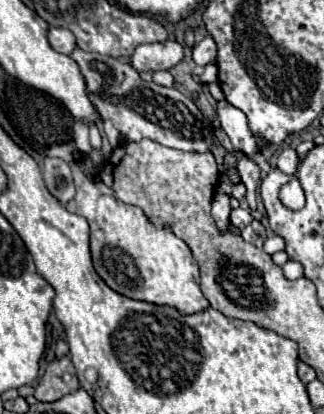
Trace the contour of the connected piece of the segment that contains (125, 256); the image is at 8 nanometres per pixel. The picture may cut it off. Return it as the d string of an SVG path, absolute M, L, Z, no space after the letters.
M70 163L70 169L76 197L64 207L88 219L92 261L104 283L130 299L170 305L184 313L196 313L208 307L208 301L198 287L200 275L190 247L178 239L168 225L156 227L140 207L122 203L110 187L86 177L78 163Z

